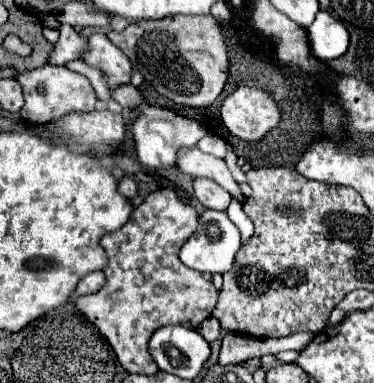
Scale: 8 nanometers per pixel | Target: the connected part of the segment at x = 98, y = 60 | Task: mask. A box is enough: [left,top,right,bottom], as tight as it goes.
[80,34,132,90]

